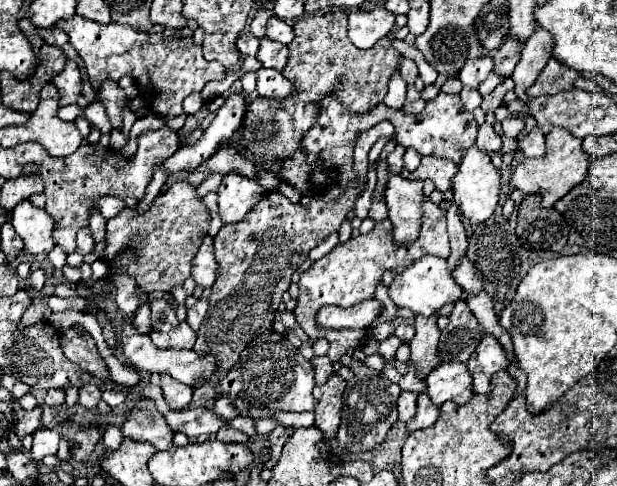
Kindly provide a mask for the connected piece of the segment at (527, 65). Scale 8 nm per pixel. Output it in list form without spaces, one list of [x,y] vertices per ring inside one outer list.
[[[536,27],[534,33],[530,35],[530,39],[526,41],[526,47],[522,51],[522,57],[520,57],[520,63],[516,65],[516,69],[512,73],[512,81],[516,83],[514,93],[523,102],[527,100],[527,95],[524,91],[536,81],[536,77],[544,69],[544,65],[552,57],[552,53],[550,53],[552,49],[554,49],[554,37],[546,29]]]

